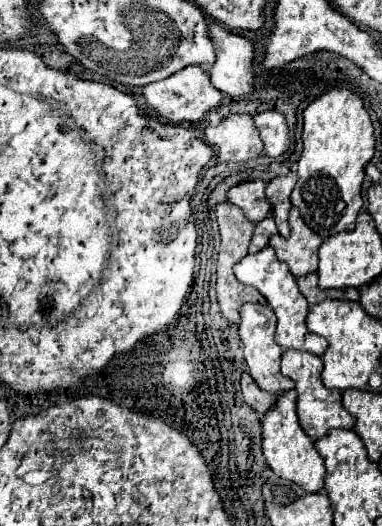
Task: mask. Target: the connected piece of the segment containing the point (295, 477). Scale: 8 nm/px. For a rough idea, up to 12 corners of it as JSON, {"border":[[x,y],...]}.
{"border":[[295,390],[263,420],[271,470],[321,492],[325,464],[295,412]]}

